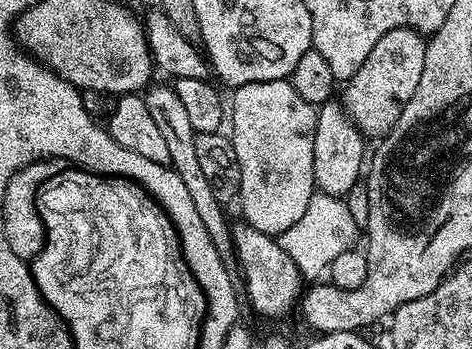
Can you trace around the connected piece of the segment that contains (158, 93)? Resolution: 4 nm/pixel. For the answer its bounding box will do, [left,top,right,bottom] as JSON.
[144,83,236,266]

